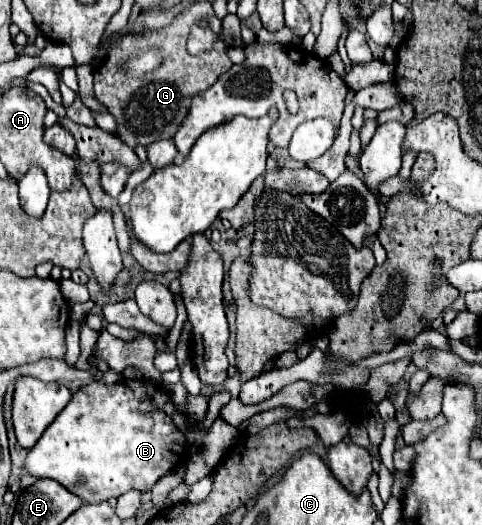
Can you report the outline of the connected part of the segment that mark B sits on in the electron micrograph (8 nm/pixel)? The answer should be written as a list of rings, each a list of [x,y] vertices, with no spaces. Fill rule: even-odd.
[[[122,380],[122,382],[116,382],[116,384],[104,384],[104,382],[90,382],[86,386],[82,386],[76,394],[72,394],[72,402],[56,416],[54,424],[50,424],[50,428],[46,428],[46,432],[42,434],[42,438],[36,442],[36,446],[28,452],[26,456],[26,462],[24,462],[24,468],[36,476],[36,478],[54,478],[56,482],[60,482],[64,488],[68,488],[72,494],[76,494],[78,498],[82,498],[84,502],[88,504],[100,504],[104,500],[112,500],[112,498],[118,498],[130,490],[138,490],[138,492],[144,492],[144,490],[150,490],[162,476],[166,476],[170,470],[174,470],[176,466],[182,466],[186,460],[188,460],[188,434],[204,420],[206,416],[206,410],[208,410],[208,398],[206,396],[188,396],[188,402],[186,402],[186,408],[178,408],[172,400],[172,396],[166,392],[166,388],[162,384],[150,384],[150,380]]]

